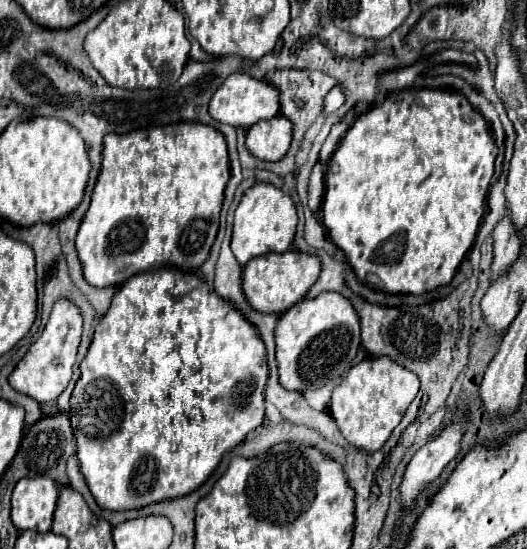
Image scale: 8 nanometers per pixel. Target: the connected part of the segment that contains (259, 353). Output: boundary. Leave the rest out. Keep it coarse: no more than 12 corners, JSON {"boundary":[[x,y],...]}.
{"boundary":[[129,278],[69,420],[95,502],[197,490],[265,420],[255,326]]}

